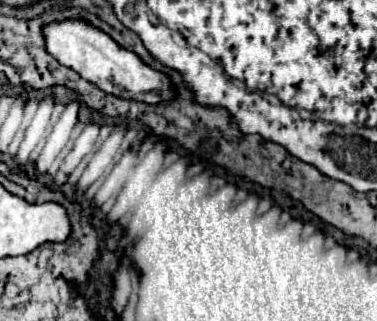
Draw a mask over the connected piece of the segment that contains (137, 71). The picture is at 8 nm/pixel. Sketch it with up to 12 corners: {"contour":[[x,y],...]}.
{"contour":[[81,18],[47,52],[117,98],[171,102],[171,78]]}

